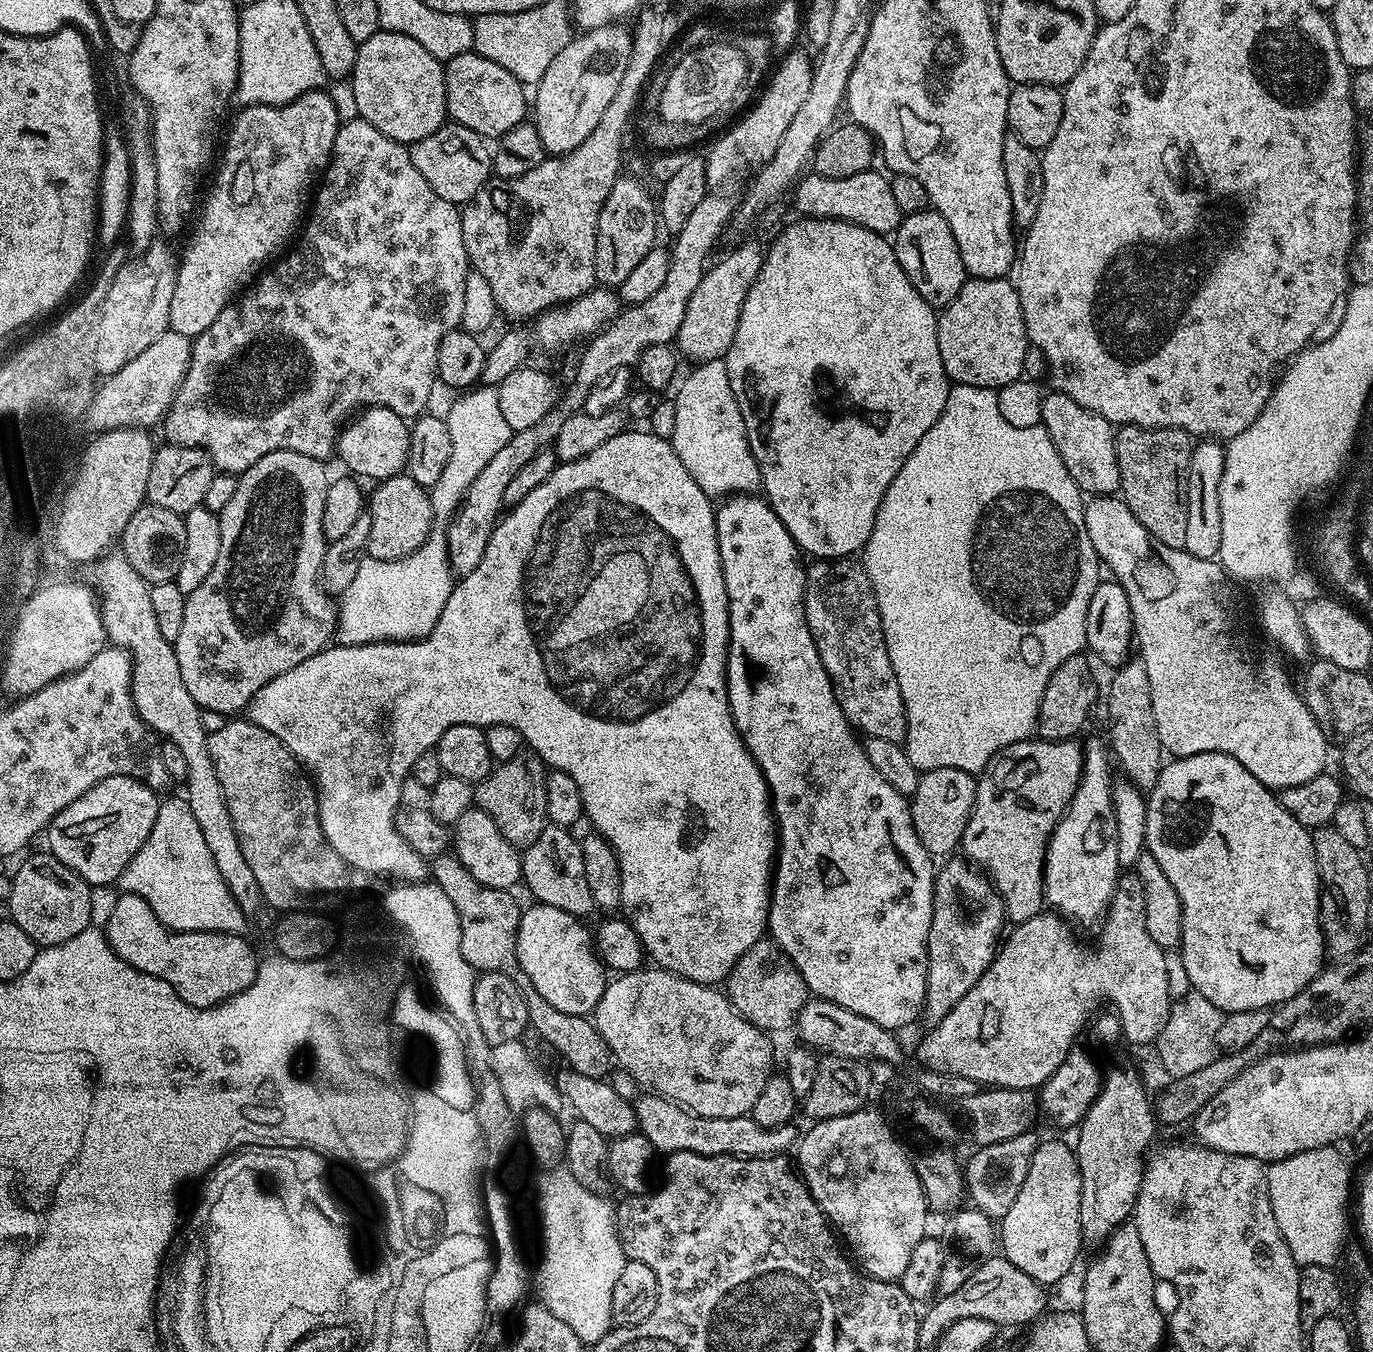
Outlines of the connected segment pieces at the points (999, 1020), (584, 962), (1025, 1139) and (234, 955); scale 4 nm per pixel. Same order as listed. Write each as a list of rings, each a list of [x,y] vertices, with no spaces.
[[[1124,874],[1116,881],[1116,895],[1112,898],[1112,905],[1108,908],[1108,914],[1104,917],[1100,930],[1100,937],[1096,940],[1096,948],[1083,948],[1076,941],[1075,934],[1072,933],[1074,931],[1073,925],[1055,911],[1045,910],[1039,912],[1034,918],[1015,925],[1007,933],[1003,943],[1001,943],[996,957],[990,962],[990,966],[986,970],[986,974],[982,974],[982,978],[978,978],[978,982],[974,982],[972,989],[960,999],[958,1006],[954,1006],[954,1010],[950,1010],[950,1014],[946,1014],[946,1018],[942,1018],[942,1022],[938,1022],[938,1026],[927,1029],[923,1033],[925,1035],[924,1041],[916,1048],[916,1056],[920,1059],[917,1061],[925,1068],[936,1068],[946,1074],[968,1076],[978,1086],[1036,1090],[1039,1089],[1040,1085],[1048,1081],[1050,1074],[1054,1074],[1054,1070],[1058,1070],[1058,1066],[1062,1066],[1068,1051],[1077,1047],[1079,1040],[1076,1039],[1079,1038],[1080,1031],[1087,1024],[1089,1027],[1090,1021],[1097,1011],[1097,1009],[1095,1010],[1096,1004],[1102,1003],[1103,1000],[1119,1016],[1122,1025],[1122,1036],[1125,1041],[1128,1039],[1133,1040],[1136,1044],[1151,1045],[1158,1038],[1158,1034],[1162,1034],[1162,1026],[1166,1026],[1166,1018],[1172,1008],[1174,991],[1172,992],[1172,984],[1168,981],[1168,960],[1164,957],[1167,956],[1165,949],[1160,948],[1158,942],[1154,942],[1154,938],[1150,938],[1150,933],[1146,931],[1146,894],[1142,894],[1142,882],[1136,875]]]
[[[529,903],[529,908],[525,907],[520,914],[520,925],[516,931],[516,957],[522,966],[522,970],[526,974],[526,978],[530,978],[530,982],[534,986],[534,990],[538,990],[538,994],[542,994],[542,998],[546,998],[546,1002],[550,1002],[550,1006],[554,1006],[554,1010],[562,1010],[562,1014],[567,1016],[588,1016],[595,1013],[598,1002],[604,993],[606,983],[606,969],[600,963],[600,956],[596,952],[593,933],[587,928],[587,923],[582,922],[581,917],[574,914],[566,914],[566,910],[557,910],[554,906],[546,906],[545,904]]]
[[[1029,1130],[1014,1138],[1006,1138],[1006,1142],[981,1144],[968,1161],[963,1161],[964,1190],[971,1207],[982,1210],[982,1214],[991,1220],[999,1222],[1004,1219],[1006,1210],[1010,1210],[1014,1198],[1018,1198],[1018,1190],[1022,1190],[1022,1182],[1026,1182],[1026,1170],[1038,1143],[1034,1133]]]
[[[124,892],[116,900],[112,913],[108,916],[106,927],[108,945],[130,966],[134,966],[145,976],[162,978],[164,984],[169,984],[172,989],[186,1002],[195,1008],[212,1008],[228,1000],[234,994],[246,990],[250,982],[256,977],[258,955],[243,939],[243,935],[234,932],[173,932],[161,924],[160,919],[150,910],[150,906],[141,896],[132,892]]]

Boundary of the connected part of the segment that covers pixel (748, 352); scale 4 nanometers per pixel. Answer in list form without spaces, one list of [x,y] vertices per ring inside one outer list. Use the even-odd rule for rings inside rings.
[[[796,218],[793,224],[786,225],[777,234],[772,245],[767,245],[762,270],[754,286],[750,286],[746,302],[742,302],[738,330],[734,334],[726,363],[730,390],[734,390],[738,410],[742,410],[742,422],[744,429],[748,431],[750,450],[760,463],[763,495],[774,514],[778,514],[778,518],[794,538],[801,553],[808,555],[809,552],[809,557],[817,560],[855,557],[852,555],[855,552],[857,555],[863,549],[874,530],[878,506],[882,506],[882,498],[890,482],[894,482],[894,474],[898,474],[898,470],[902,470],[902,462],[906,462],[906,458],[914,454],[914,446],[922,442],[922,434],[926,434],[926,430],[930,430],[930,426],[938,422],[938,414],[942,414],[946,406],[950,381],[942,366],[942,354],[938,354],[937,319],[937,309],[931,308],[926,298],[922,298],[922,294],[914,290],[910,278],[906,278],[906,270],[902,270],[898,262],[895,247],[876,232],[845,220]]]

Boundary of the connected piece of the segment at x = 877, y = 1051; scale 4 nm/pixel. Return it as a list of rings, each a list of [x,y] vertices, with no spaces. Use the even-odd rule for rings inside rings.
[[[807,1000],[794,1026],[805,1045],[824,1054],[835,1054],[863,1062],[881,1060],[890,1062],[893,1066],[900,1066],[904,1060],[899,1042],[892,1037],[895,1036],[893,1029],[878,1026],[878,1022],[870,1022],[870,1018],[862,1018],[862,1014],[854,1014],[854,1010],[846,1010],[846,1006],[838,1006],[829,1000]]]

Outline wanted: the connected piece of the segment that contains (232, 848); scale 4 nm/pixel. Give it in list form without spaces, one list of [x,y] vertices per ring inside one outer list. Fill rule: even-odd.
[[[112,555],[101,556],[90,568],[93,584],[91,587],[98,597],[100,616],[104,620],[105,637],[115,647],[126,648],[132,658],[132,701],[144,723],[156,733],[157,737],[174,741],[178,750],[182,750],[182,755],[186,757],[188,773],[182,784],[183,787],[188,787],[186,799],[190,806],[190,814],[194,814],[194,819],[198,821],[198,826],[206,838],[206,850],[210,850],[210,858],[214,858],[214,864],[218,866],[218,872],[222,874],[222,880],[226,882],[234,902],[245,916],[255,917],[255,912],[264,904],[264,895],[258,886],[258,878],[254,878],[254,870],[250,870],[250,865],[242,854],[240,839],[234,830],[234,818],[230,818],[230,810],[222,794],[222,782],[218,782],[218,770],[210,758],[208,732],[206,727],[204,728],[205,717],[202,715],[202,709],[194,702],[194,698],[190,698],[186,690],[186,682],[182,682],[182,670],[178,670],[178,658],[173,641],[162,638],[162,633],[158,631],[158,622],[154,619],[154,609],[150,602],[149,584],[134,570],[134,566],[130,566],[130,562],[124,555]]]

